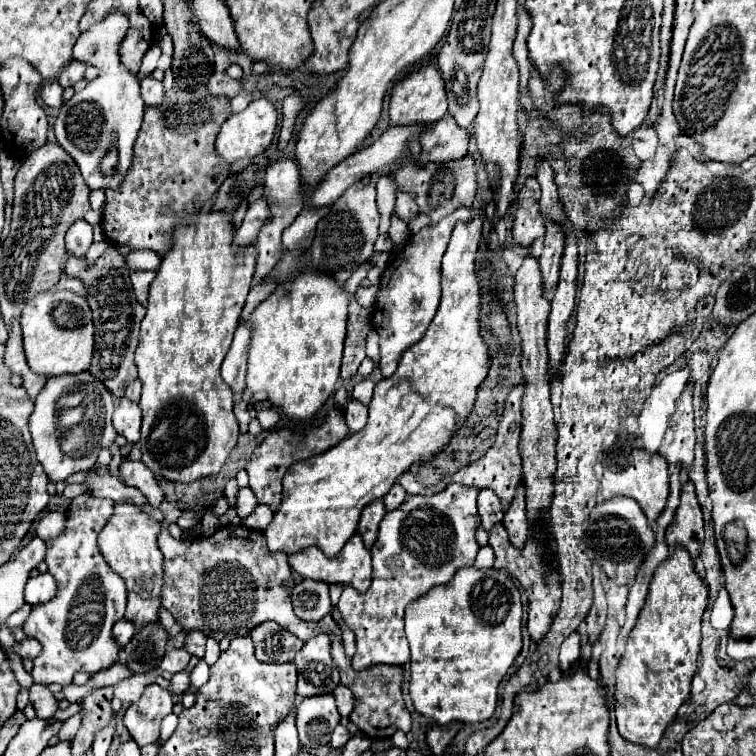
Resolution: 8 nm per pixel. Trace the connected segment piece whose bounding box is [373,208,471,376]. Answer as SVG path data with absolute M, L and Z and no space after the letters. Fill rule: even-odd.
M457 208L451 216L443 218L435 228L425 228L411 236L411 242L403 248L403 256L397 264L391 264L381 276L381 290L373 304L373 326L379 332L381 344L381 372L383 376L391 376L397 368L401 352L415 344L431 318L437 312L441 298L441 263L443 252L447 248L451 230L457 222L469 222L469 208Z

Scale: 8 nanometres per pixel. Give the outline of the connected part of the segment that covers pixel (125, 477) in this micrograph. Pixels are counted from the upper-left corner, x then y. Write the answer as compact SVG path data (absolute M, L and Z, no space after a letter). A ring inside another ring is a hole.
M123 458L121 466L119 466L119 480L123 480L125 484L131 484L135 488L139 488L147 496L147 500L149 500L149 504L153 508L157 508L163 502L163 498L165 498L163 490L155 482L153 472L141 460Z

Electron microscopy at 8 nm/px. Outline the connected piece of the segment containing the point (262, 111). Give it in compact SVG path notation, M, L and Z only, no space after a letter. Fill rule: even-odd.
M265 98L253 100L243 112L231 114L225 120L225 124L221 126L221 130L217 134L215 150L229 164L233 164L237 160L243 160L243 158L257 156L263 150L267 150L267 146L273 142L273 138L275 138L275 126L277 126L277 112L273 108L273 104L269 100L265 100Z

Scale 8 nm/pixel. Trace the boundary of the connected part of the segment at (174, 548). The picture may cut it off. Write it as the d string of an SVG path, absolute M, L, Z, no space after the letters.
M221 526L211 536L175 540L167 530L161 530L157 544L165 558L161 600L185 632L199 630L219 642L223 638L233 640L237 636L247 636L251 628L261 622L275 620L301 640L315 638L321 632L329 634L333 640L331 656L339 666L339 672L351 668L351 658L343 652L343 630L331 614L321 622L303 622L291 612L295 580L291 576L291 566L287 564L287 554L269 552L263 532L245 526Z

